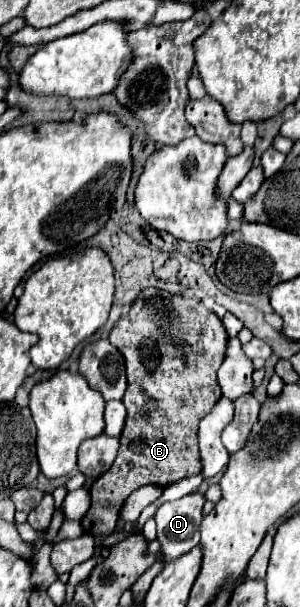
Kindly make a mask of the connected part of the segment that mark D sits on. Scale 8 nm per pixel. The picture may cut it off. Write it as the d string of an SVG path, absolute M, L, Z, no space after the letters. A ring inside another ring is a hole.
M192 492L180 500L164 502L156 510L156 540L162 546L166 562L190 552L200 542L204 502L202 492Z

